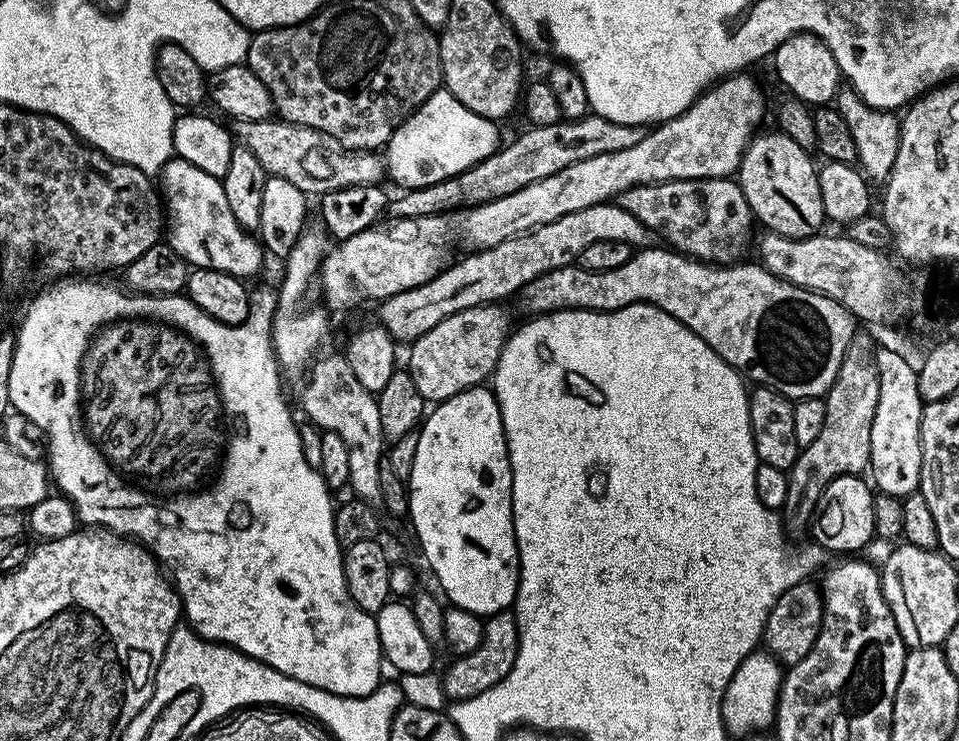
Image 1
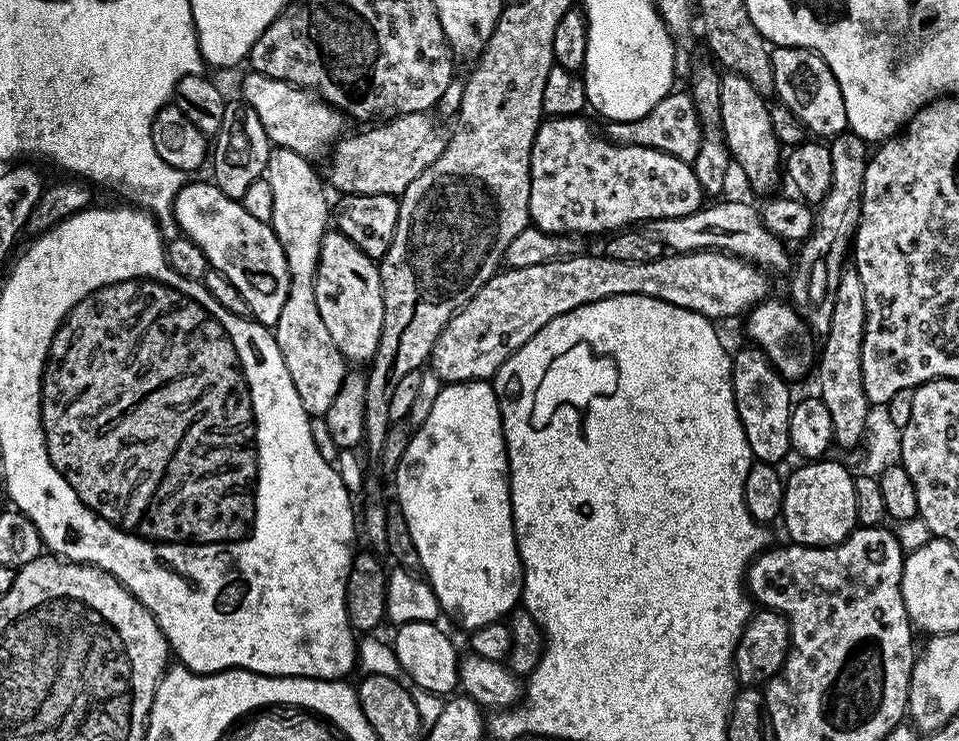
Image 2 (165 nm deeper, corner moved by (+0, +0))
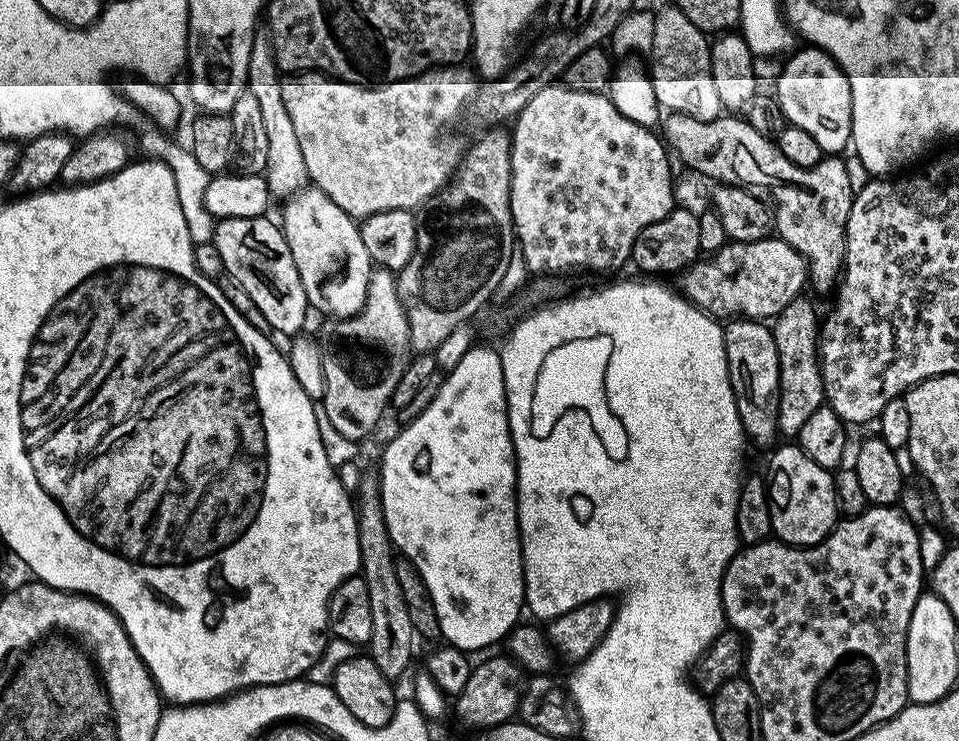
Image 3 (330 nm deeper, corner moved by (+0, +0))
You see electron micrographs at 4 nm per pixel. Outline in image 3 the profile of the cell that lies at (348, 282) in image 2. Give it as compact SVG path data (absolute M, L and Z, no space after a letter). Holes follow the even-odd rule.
M305 186L294 196L287 197L284 208L282 227L284 237L290 246L290 254L294 258L294 266L298 266L298 274L302 278L302 290L306 290L306 298L313 309L316 308L328 318L356 316L366 302L368 278L374 271L370 254L366 254L366 246L362 246L359 223L344 213L322 189Z

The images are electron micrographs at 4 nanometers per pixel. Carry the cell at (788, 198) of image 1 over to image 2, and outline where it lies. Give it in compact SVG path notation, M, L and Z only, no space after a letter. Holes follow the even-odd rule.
M733 72L721 75L718 91L722 110L722 130L724 139L728 141L731 159L735 163L736 160L740 163L740 168L754 191L771 193L771 188L782 180L782 145L774 138L768 113L769 105L765 97L760 96L758 90L754 90L754 86L746 82L746 78Z

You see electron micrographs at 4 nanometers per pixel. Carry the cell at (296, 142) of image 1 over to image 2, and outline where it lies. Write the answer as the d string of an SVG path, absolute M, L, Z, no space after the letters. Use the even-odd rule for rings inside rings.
M431 111L402 112L393 115L387 122L365 127L368 129L357 136L345 135L337 140L330 152L332 161L328 164L327 183L331 187L333 184L337 193L350 196L386 194L399 197L406 186L410 186L410 182L422 174L422 170L438 162L448 144L446 132L440 129L439 122L432 115Z

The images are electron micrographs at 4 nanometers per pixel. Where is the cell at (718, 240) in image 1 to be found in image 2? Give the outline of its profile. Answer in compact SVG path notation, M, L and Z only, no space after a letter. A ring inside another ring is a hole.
M579 114L540 122L530 154L531 227L555 236L611 234L639 225L639 220L694 214L705 203L689 161L653 148L613 144L603 135L595 136L583 118Z

